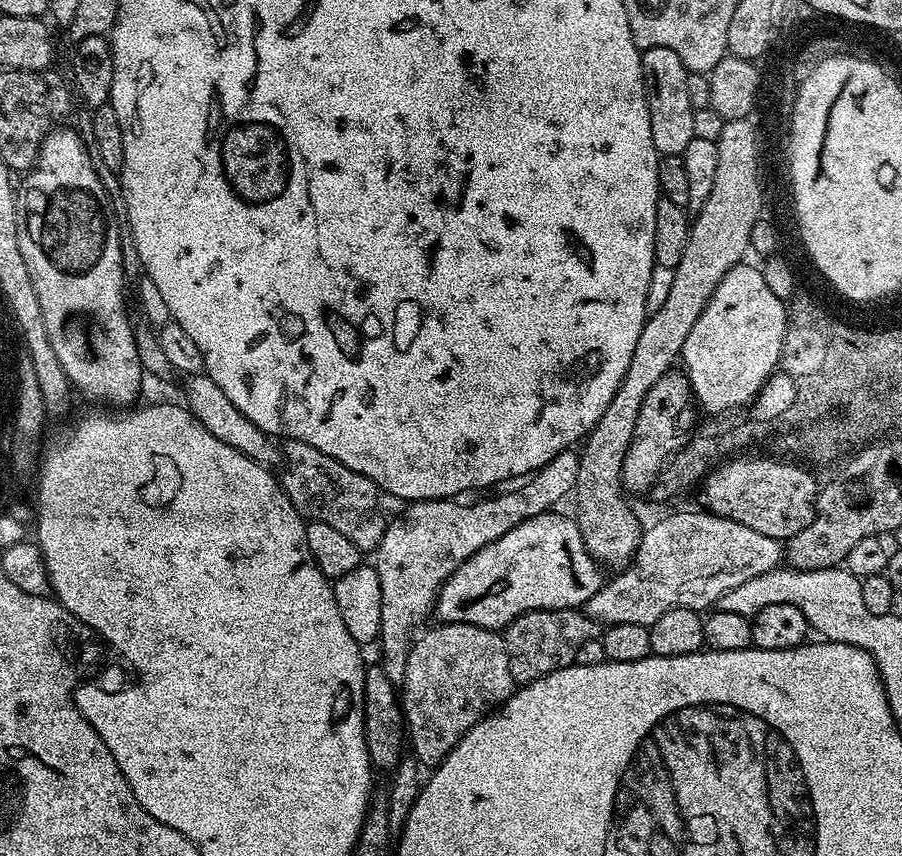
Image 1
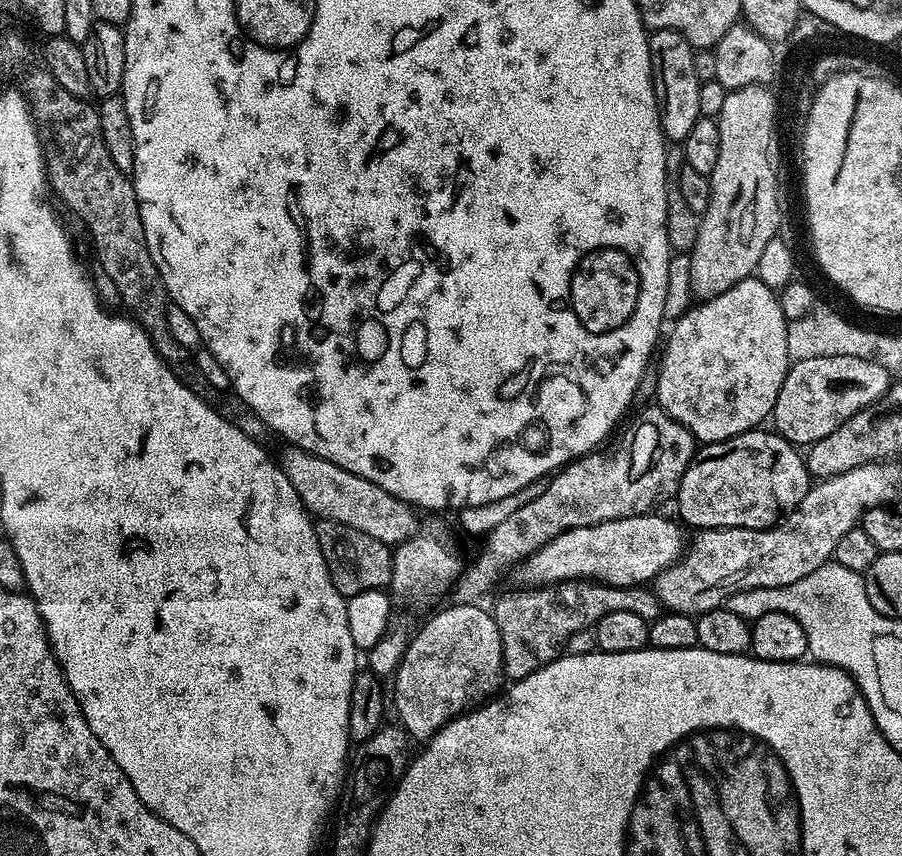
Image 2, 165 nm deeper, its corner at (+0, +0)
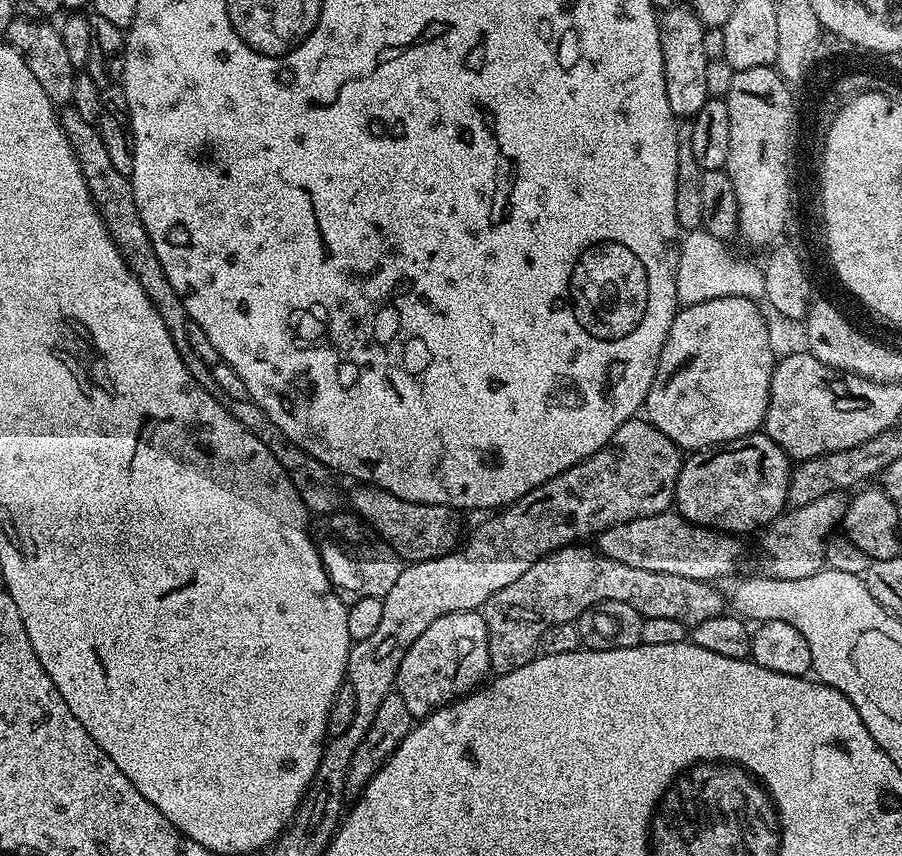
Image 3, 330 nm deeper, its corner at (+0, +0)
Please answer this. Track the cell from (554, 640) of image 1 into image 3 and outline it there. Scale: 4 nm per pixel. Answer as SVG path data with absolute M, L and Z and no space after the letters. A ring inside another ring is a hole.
M569 546L557 548L547 556L540 557L522 578L510 582L498 590L498 594L490 594L485 602L482 615L488 631L488 649L490 650L490 668L493 673L503 674L518 670L518 666L526 666L535 660L540 639L551 627L559 623L570 623L579 620L580 615L594 605L609 600L610 602L626 602L626 606L634 606L645 618L674 618L674 622L682 622L691 626L698 622L706 622L706 618L723 616L726 612L726 596L719 592L713 583L707 580L682 578L682 574L658 574L654 570L637 570L634 566L626 566L624 562L614 562L614 558L604 555L595 547Z

